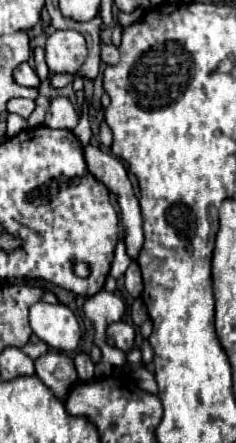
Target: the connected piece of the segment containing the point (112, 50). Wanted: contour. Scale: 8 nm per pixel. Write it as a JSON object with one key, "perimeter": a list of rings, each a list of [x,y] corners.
{"perimeter":[[[100,44],[100,58],[104,64],[116,64],[120,60],[120,54],[118,54],[118,48],[116,46],[106,46],[106,44]]]}

